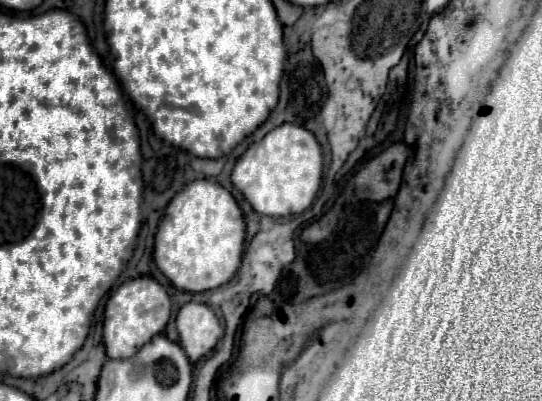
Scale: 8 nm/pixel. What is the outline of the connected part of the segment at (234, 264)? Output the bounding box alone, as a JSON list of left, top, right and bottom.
[154,180,244,290]

